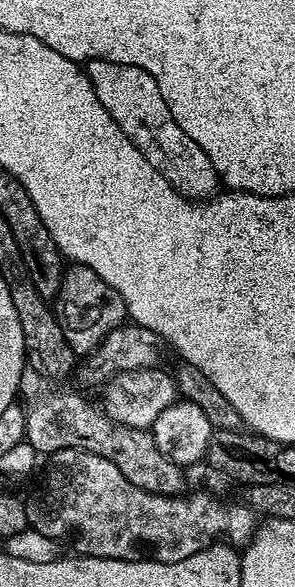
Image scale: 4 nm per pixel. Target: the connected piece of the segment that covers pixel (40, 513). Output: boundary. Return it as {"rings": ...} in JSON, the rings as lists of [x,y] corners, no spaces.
{"rings":[[[59,450],[52,452],[48,459],[43,485],[26,502],[28,526],[56,541],[69,539],[78,554],[97,559],[152,559],[176,563],[185,561],[185,557],[193,557],[193,553],[201,553],[222,539],[232,545],[246,545],[255,538],[257,515],[246,502],[226,503],[207,491],[195,491],[192,495],[158,495],[156,491],[146,491],[134,485],[108,458],[87,450]]]}

